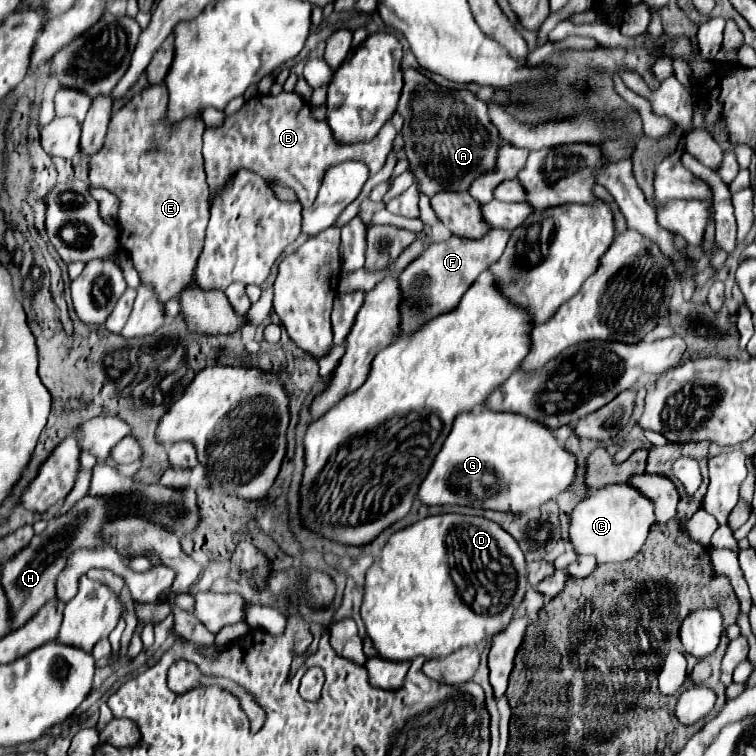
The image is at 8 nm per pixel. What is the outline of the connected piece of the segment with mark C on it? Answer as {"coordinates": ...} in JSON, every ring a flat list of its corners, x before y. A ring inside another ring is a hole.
{"coordinates":[[609,484,581,500,573,514,569,536,577,554,593,554,599,564,623,562,633,558,647,540,649,526,655,522,655,504,631,484]]}

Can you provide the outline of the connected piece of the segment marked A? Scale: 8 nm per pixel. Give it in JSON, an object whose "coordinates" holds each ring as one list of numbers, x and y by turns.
{"coordinates":[[415,68,403,70,403,92,399,98,397,112,405,118,403,124,403,142,405,142,405,154,409,160,409,170,413,172,419,192,427,194,429,198,439,192,465,192,469,190,471,182,479,176,487,174,495,168,497,152,501,146,499,130,491,128,491,120,487,116,487,104,479,100,471,90,447,90,437,84,433,84,429,78,425,78]]}

